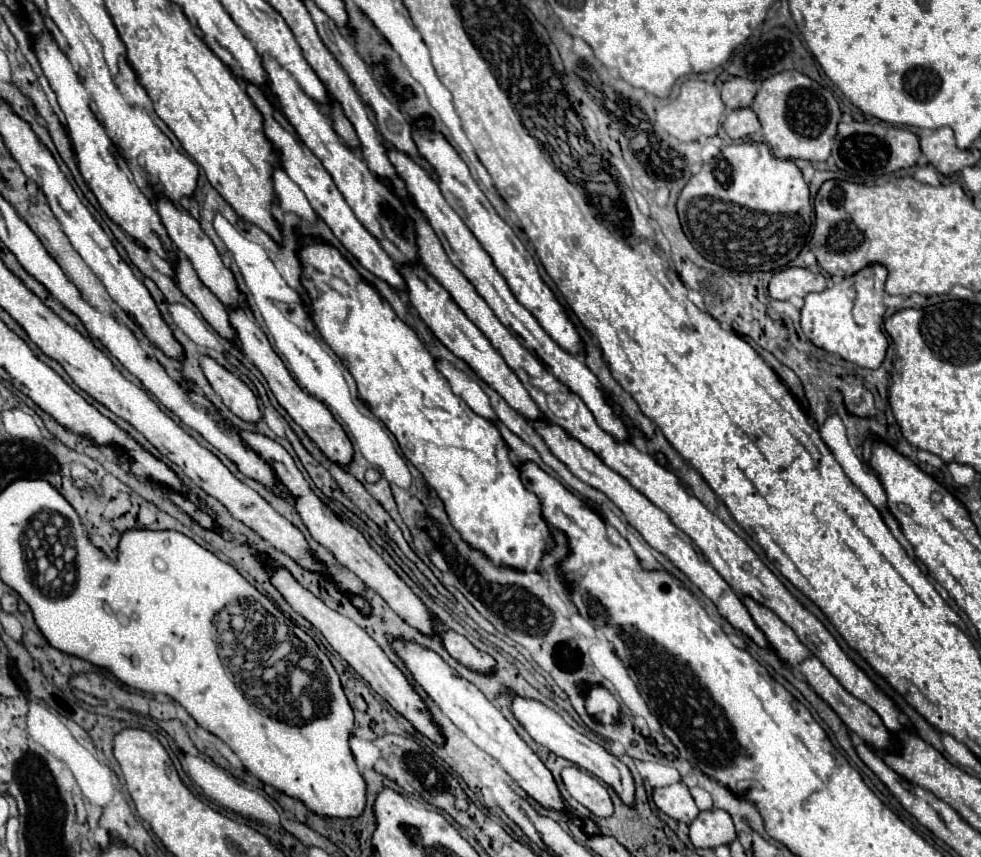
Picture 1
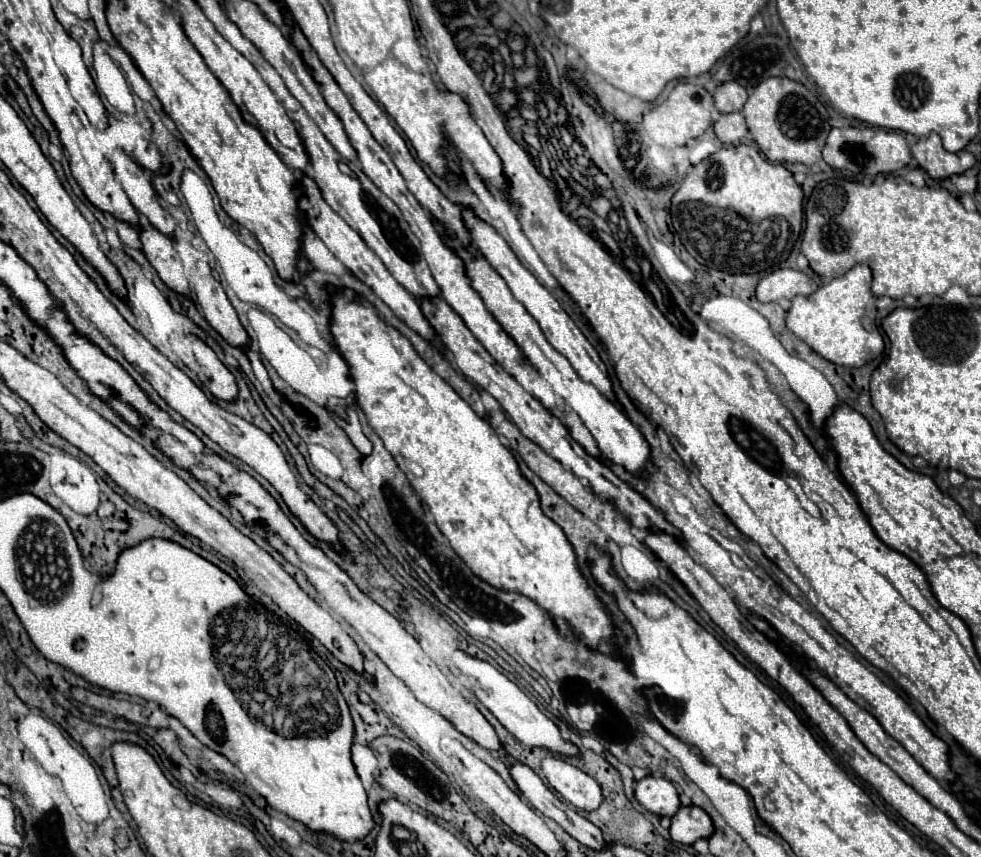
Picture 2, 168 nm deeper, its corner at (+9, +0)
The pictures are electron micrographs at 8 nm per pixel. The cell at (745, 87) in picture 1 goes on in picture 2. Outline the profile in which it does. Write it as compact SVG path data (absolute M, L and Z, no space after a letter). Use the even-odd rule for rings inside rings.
M724 82L714 92L716 110L722 112L722 114L742 110L744 104L746 104L746 100L748 100L746 88L740 86L740 84L736 84L736 82Z

